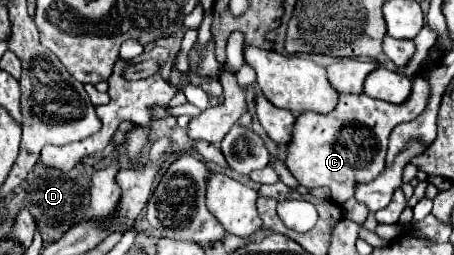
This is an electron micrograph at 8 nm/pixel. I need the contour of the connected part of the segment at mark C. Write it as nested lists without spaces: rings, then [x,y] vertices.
[[[437,63],[423,67],[423,71],[413,79],[411,97],[407,97],[407,101],[401,105],[371,99],[365,93],[341,93],[337,109],[333,109],[333,113],[301,113],[295,119],[291,141],[285,145],[285,163],[299,185],[309,189],[329,187],[333,201],[343,205],[353,197],[357,183],[373,181],[385,169],[385,153],[391,129],[403,121],[413,121],[425,111],[425,105],[429,103],[431,69],[437,69]]]

